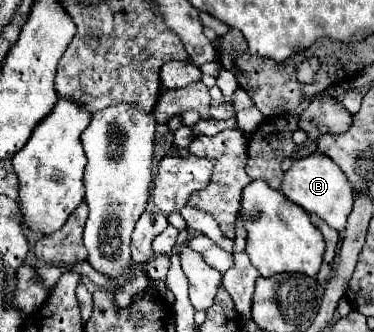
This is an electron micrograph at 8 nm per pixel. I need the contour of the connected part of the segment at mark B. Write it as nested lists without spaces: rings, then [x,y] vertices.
[[[315,152],[311,156],[305,156],[301,160],[295,160],[293,166],[285,172],[281,192],[293,200],[297,206],[301,206],[309,214],[317,214],[321,220],[325,220],[331,228],[337,232],[345,230],[347,216],[353,210],[353,188],[341,168],[323,152]]]

